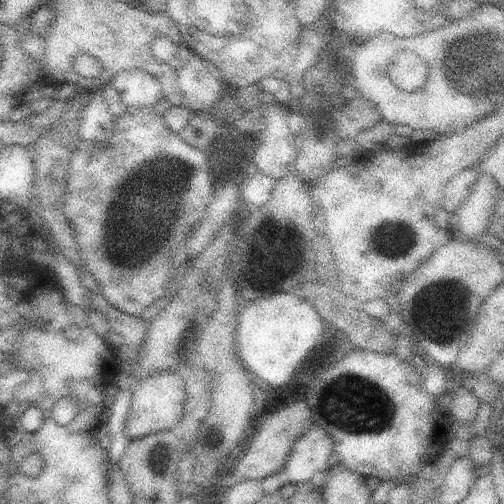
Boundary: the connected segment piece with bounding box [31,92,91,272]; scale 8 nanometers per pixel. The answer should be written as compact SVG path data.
M83 92L83 94L75 94L69 100L69 108L67 112L61 116L61 120L57 120L47 132L43 132L43 136L31 146L31 158L35 164L35 202L39 202L41 206L41 216L47 224L47 230L51 232L51 236L55 238L55 242L61 246L61 254L77 268L77 272L83 272L83 260L79 256L79 248L75 242L75 232L69 226L63 208L65 208L65 190L67 190L67 174L69 174L69 164L71 164L71 156L73 150L77 148L77 144L81 142L79 138L79 124L81 124L81 114L83 108L87 106L91 94Z

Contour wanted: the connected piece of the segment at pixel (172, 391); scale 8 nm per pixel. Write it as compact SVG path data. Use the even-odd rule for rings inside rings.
M161 372L133 382L133 400L125 420L125 432L131 440L141 440L151 434L179 430L185 408L185 372Z

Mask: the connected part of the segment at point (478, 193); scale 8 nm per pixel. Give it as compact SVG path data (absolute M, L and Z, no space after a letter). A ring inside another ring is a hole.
M487 174L477 176L477 184L455 214L457 232L469 240L479 240L491 226L491 216L499 200L499 184Z

